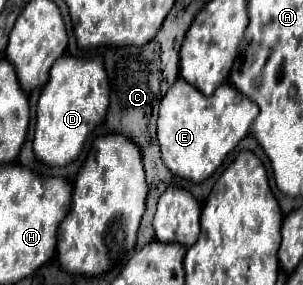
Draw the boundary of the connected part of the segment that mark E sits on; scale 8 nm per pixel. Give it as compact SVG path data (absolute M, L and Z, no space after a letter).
M178 78L160 104L158 144L162 160L172 174L190 182L204 182L248 134L256 116L258 106L232 84L222 84L212 96L204 96L192 84Z

